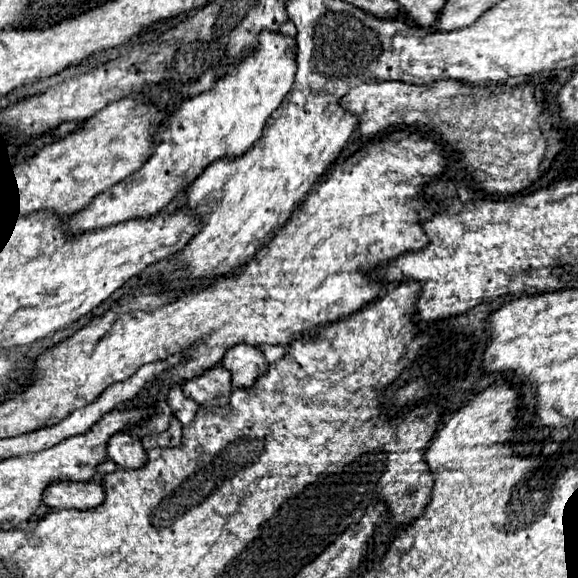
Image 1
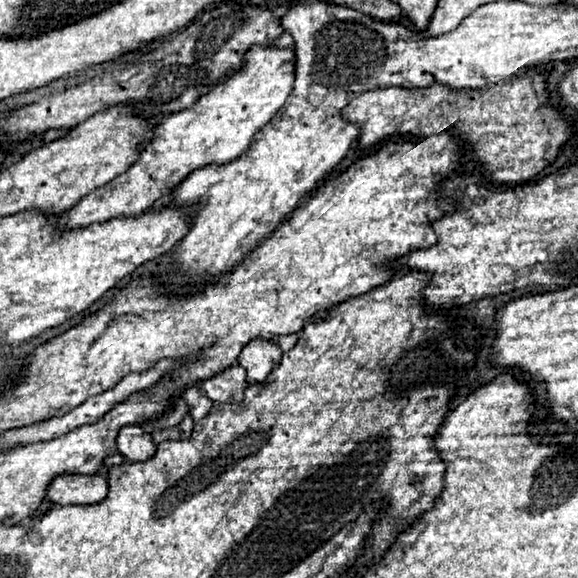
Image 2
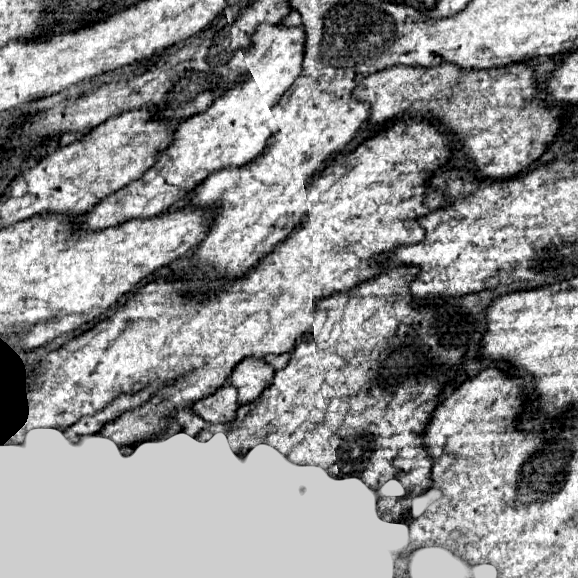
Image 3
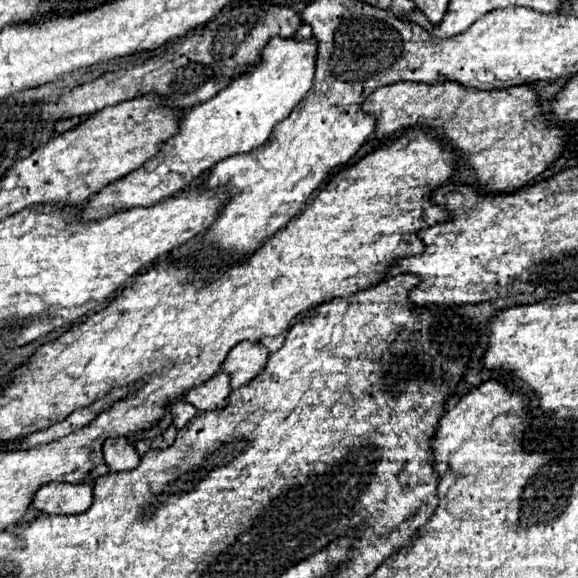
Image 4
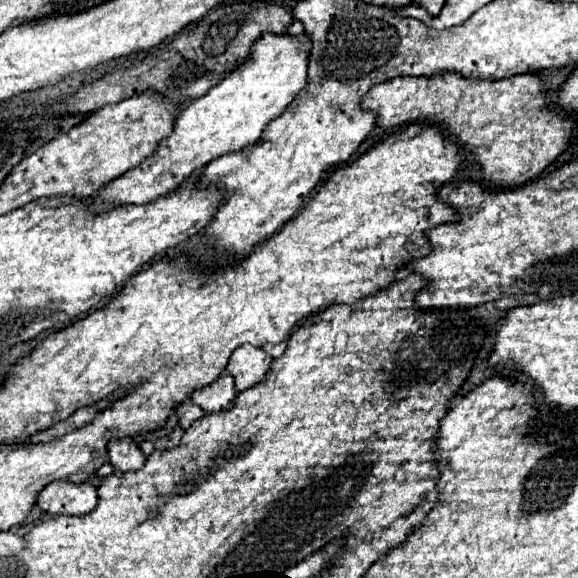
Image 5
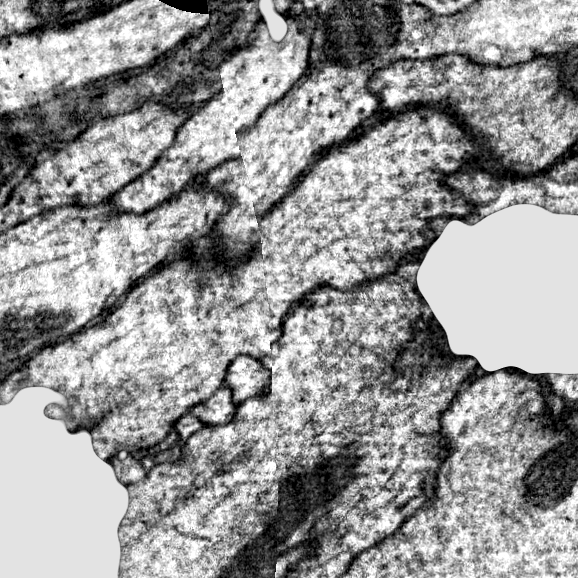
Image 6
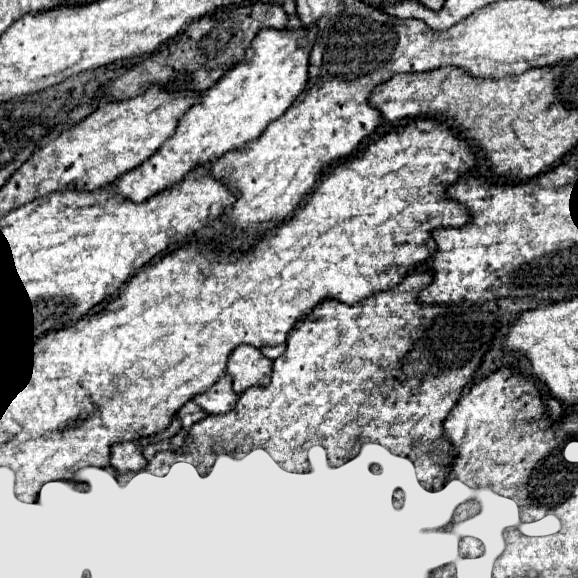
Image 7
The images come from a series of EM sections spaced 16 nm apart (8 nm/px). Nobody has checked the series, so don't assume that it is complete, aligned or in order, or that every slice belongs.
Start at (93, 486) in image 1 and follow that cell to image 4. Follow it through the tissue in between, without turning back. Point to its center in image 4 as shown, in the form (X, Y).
(56, 497)

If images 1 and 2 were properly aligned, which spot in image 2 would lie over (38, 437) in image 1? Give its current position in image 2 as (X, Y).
(49, 426)

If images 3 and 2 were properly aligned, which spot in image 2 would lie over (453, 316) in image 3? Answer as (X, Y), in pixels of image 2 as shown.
(468, 321)

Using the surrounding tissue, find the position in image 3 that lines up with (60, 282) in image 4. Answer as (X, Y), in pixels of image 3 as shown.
(67, 288)

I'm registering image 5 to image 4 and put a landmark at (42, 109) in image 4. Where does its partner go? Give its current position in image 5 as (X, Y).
(45, 108)

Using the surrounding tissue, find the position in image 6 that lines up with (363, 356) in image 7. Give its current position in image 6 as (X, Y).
(361, 344)

